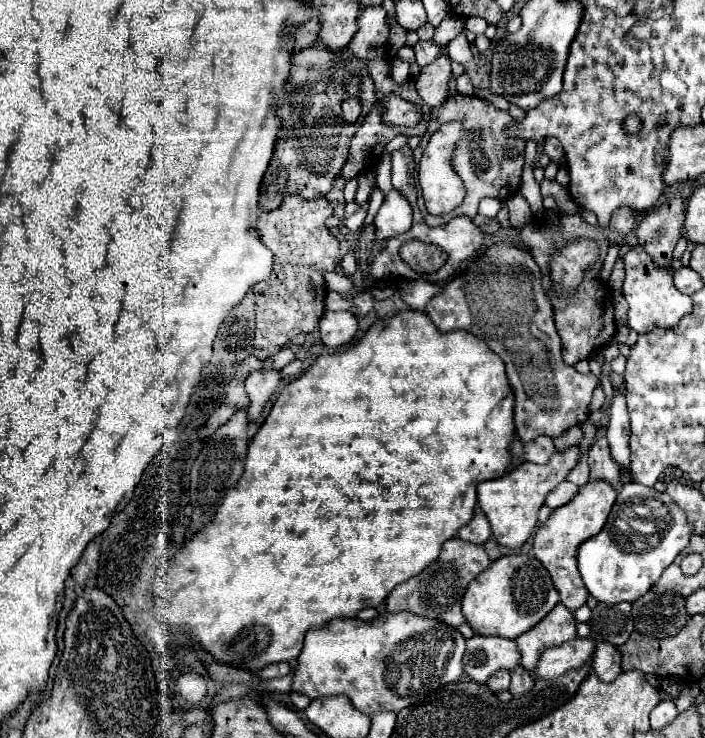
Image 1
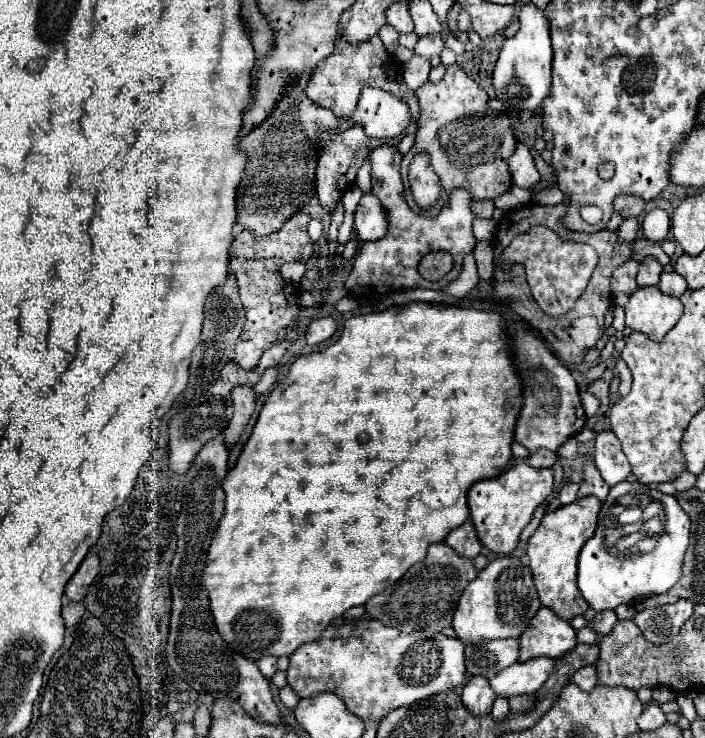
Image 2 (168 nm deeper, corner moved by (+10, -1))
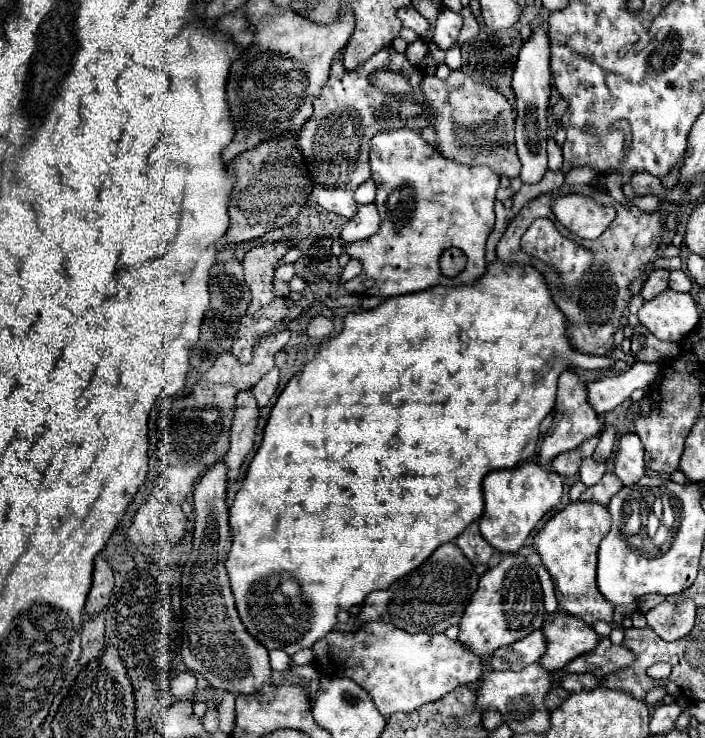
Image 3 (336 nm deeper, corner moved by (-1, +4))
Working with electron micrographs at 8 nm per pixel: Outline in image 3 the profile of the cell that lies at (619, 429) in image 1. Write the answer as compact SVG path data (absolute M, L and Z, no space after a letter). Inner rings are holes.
M628 433L620 437L620 447L614 457L614 473L624 485L634 485L646 473L644 447L638 435Z

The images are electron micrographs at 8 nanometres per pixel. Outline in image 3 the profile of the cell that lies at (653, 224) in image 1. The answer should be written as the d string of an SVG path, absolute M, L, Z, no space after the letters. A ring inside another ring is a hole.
M654 271L654 273L650 273L650 277L646 279L640 295L642 295L646 301L650 301L650 299L656 297L658 293L666 291L666 289L668 289L668 277L670 277L670 271Z

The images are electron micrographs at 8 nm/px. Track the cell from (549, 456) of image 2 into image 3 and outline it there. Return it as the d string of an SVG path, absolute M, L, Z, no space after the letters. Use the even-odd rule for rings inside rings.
M594 437L594 439L590 439L590 441L584 441L584 445L572 449L572 451L560 453L560 455L550 463L552 471L556 471L556 473L560 473L560 475L564 475L564 477L574 477L574 475L578 473L578 469L580 469L582 459L590 457L590 455L594 453L596 445L598 445L598 437Z

